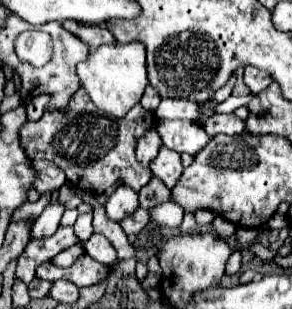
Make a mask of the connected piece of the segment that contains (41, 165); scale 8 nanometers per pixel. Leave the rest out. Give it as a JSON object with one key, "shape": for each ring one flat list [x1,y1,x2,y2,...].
{"shape":[[35,159,33,161,33,167,39,171,39,177,37,181,33,183,35,191,37,193,53,193,57,191,61,185,67,183,65,179,65,173,53,163,53,161,43,161,43,159]]}

